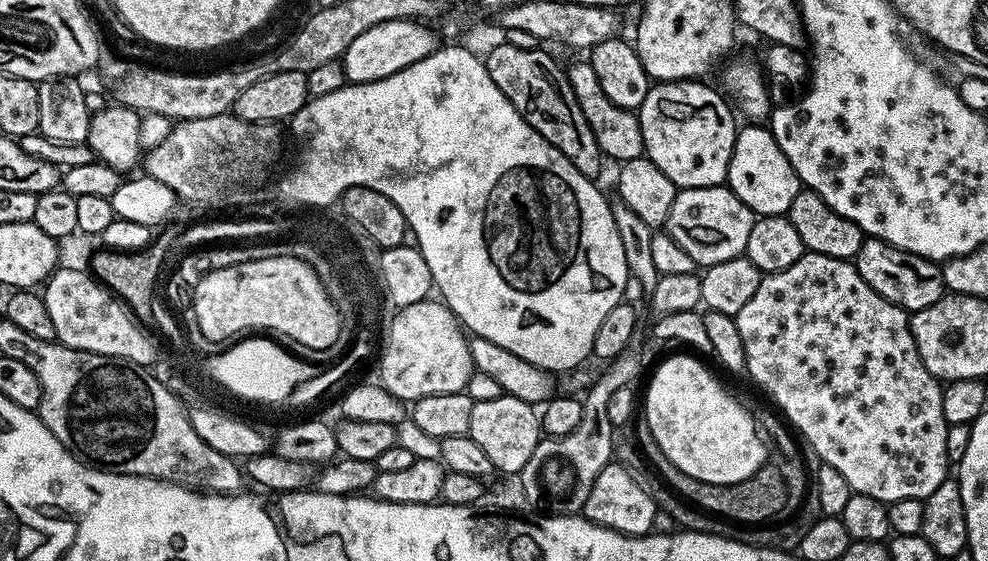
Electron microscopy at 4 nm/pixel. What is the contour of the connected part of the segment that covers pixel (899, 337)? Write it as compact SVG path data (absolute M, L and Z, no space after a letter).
M805 251L804 256L798 258L798 262L794 262L794 266L786 266L786 270L781 272L769 272L761 275L758 290L754 290L754 298L750 298L750 302L746 302L746 306L742 306L742 310L738 310L734 319L738 326L738 334L742 336L742 346L746 354L744 366L747 375L752 375L753 382L777 404L775 407L782 413L783 419L797 433L800 431L804 435L805 442L821 456L819 459L823 463L834 466L834 470L838 470L838 474L842 474L842 478L846 478L853 493L861 492L870 498L878 498L885 502L902 498L924 501L927 496L934 494L934 490L938 490L938 486L942 486L944 480L949 479L950 461L946 450L946 438L950 425L942 414L944 389L941 381L932 376L930 370L926 370L926 366L918 354L916 343L912 337L909 313L905 312L903 308L899 308L894 302L882 298L882 294L870 290L870 286L866 286L866 282L862 278L862 274L858 274L855 263L830 258L826 254Z

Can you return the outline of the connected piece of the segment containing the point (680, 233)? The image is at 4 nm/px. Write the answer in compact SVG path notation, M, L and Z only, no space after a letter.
M724 184L681 188L674 198L674 206L670 206L666 231L678 246L682 246L682 250L686 250L686 254L690 254L690 258L694 258L697 266L707 266L745 255L744 247L757 218L756 213Z

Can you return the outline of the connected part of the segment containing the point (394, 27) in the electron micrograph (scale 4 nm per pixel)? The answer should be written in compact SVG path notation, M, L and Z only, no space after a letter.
M412 20L382 22L378 26L370 26L366 34L358 34L342 57L345 81L349 84L365 84L390 78L390 74L398 74L398 70L406 70L406 66L414 66L414 62L436 51L438 41L435 34L416 24Z

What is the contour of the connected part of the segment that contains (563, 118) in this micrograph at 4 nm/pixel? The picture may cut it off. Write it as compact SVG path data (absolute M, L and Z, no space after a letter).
M502 44L483 57L490 78L502 94L518 110L518 114L528 125L546 138L566 157L571 164L589 178L596 178L600 172L602 153L578 102L574 98L572 88L566 83L565 77L556 69L556 64L536 48L519 48Z

